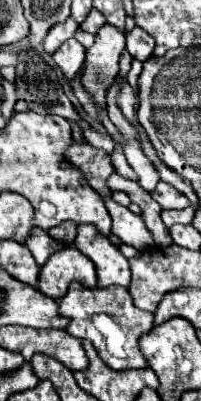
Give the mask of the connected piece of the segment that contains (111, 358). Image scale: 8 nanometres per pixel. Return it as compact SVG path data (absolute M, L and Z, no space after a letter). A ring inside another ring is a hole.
M72 282L68 294L60 300L60 316L70 318L66 332L80 340L90 340L98 350L100 358L112 366L114 370L142 368L146 366L146 358L138 348L138 338L152 330L152 314L136 308L132 304L132 296L126 288L108 286L108 288L84 288L80 282ZM100 314L100 322L92 322L92 318Z

